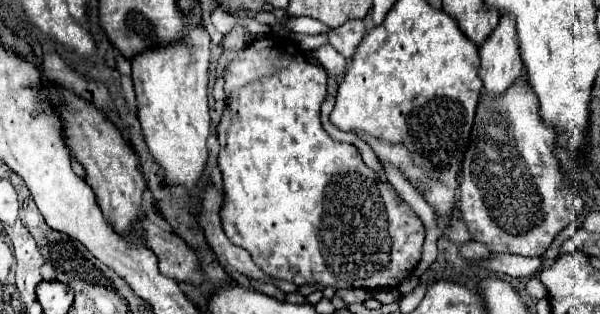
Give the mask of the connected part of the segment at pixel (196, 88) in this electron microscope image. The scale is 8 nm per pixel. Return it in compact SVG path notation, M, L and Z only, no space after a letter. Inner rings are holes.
M195 27L191 35L191 47L175 43L175 47L155 47L153 51L143 51L131 59L133 65L133 85L137 95L139 121L143 127L145 141L149 145L155 161L165 169L165 181L169 185L185 185L193 189L207 161L207 137L209 137L209 105L207 105L207 71L209 71L209 33L205 27Z

